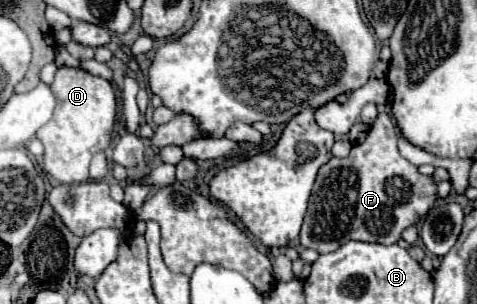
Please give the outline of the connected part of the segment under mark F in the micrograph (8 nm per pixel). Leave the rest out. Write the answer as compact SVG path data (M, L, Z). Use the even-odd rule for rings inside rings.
M378 114L364 144L352 148L348 158L330 158L318 172L308 212L300 230L300 244L328 254L348 240L396 244L404 228L418 224L436 202L436 184L422 176L396 148L398 128L390 114Z

